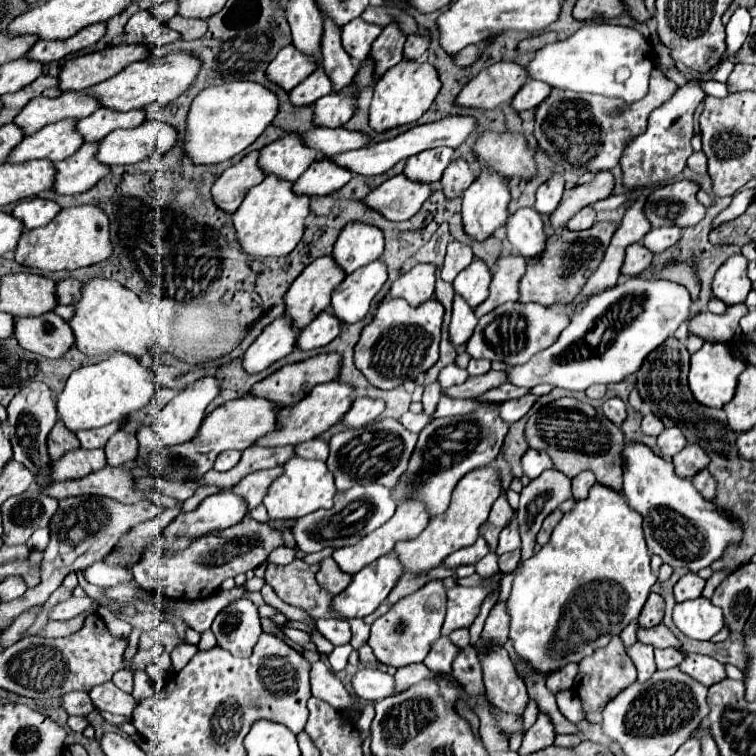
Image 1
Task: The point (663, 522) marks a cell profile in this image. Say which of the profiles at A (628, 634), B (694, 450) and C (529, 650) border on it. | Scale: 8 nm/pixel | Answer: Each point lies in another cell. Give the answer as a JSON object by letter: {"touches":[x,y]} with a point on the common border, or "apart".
{"A":"apart","B":{"touches":[675,471]},"C":{"touches":[642,521]}}

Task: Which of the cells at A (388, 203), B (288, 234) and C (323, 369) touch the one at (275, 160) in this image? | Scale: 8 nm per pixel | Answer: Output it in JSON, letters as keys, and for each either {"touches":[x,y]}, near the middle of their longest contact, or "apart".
{"A":"apart","B":{"touches":[280,177]},"C":"apart"}

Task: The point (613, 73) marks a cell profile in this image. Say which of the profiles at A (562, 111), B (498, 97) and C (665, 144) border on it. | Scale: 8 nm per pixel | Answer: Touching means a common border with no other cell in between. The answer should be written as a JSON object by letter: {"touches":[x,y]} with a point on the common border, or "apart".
{"A":{"touches":[601,94]},"B":{"touches":[522,85]},"C":"apart"}

